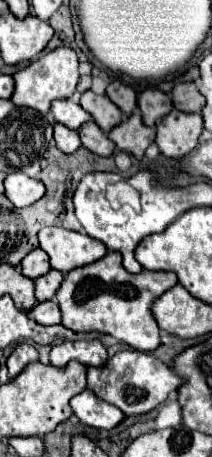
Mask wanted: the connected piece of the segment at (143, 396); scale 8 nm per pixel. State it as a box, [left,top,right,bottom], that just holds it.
[87,350,183,416]

